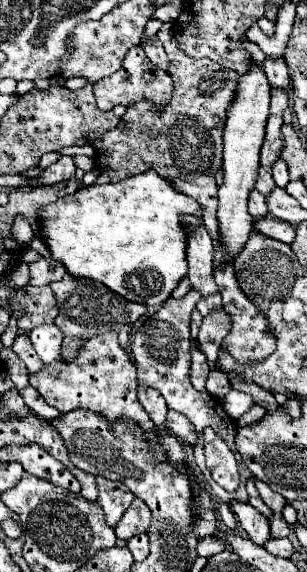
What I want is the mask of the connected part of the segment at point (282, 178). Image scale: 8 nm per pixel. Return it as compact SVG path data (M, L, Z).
M276 160L274 164L272 164L272 174L274 174L274 182L276 182L276 186L280 186L280 188L284 188L286 184L288 184L288 168L286 168L286 162L284 160Z

